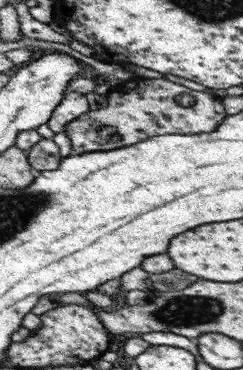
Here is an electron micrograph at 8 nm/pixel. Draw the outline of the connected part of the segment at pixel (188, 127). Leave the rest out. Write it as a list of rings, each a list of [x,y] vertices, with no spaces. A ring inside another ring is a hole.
[[[135,77],[113,88],[107,97],[108,105],[105,108],[85,112],[74,119],[63,132],[64,137],[70,139],[72,154],[114,150],[122,146],[132,146],[153,136],[212,132],[214,128],[218,128],[218,122],[223,122],[224,118],[227,118],[227,111],[220,98],[212,93],[194,91],[165,78]],[[180,94],[194,96],[194,104],[182,106],[177,103],[176,96]],[[104,125],[114,126],[114,134],[119,134],[120,140],[111,142],[111,138],[101,138],[98,129]]]

